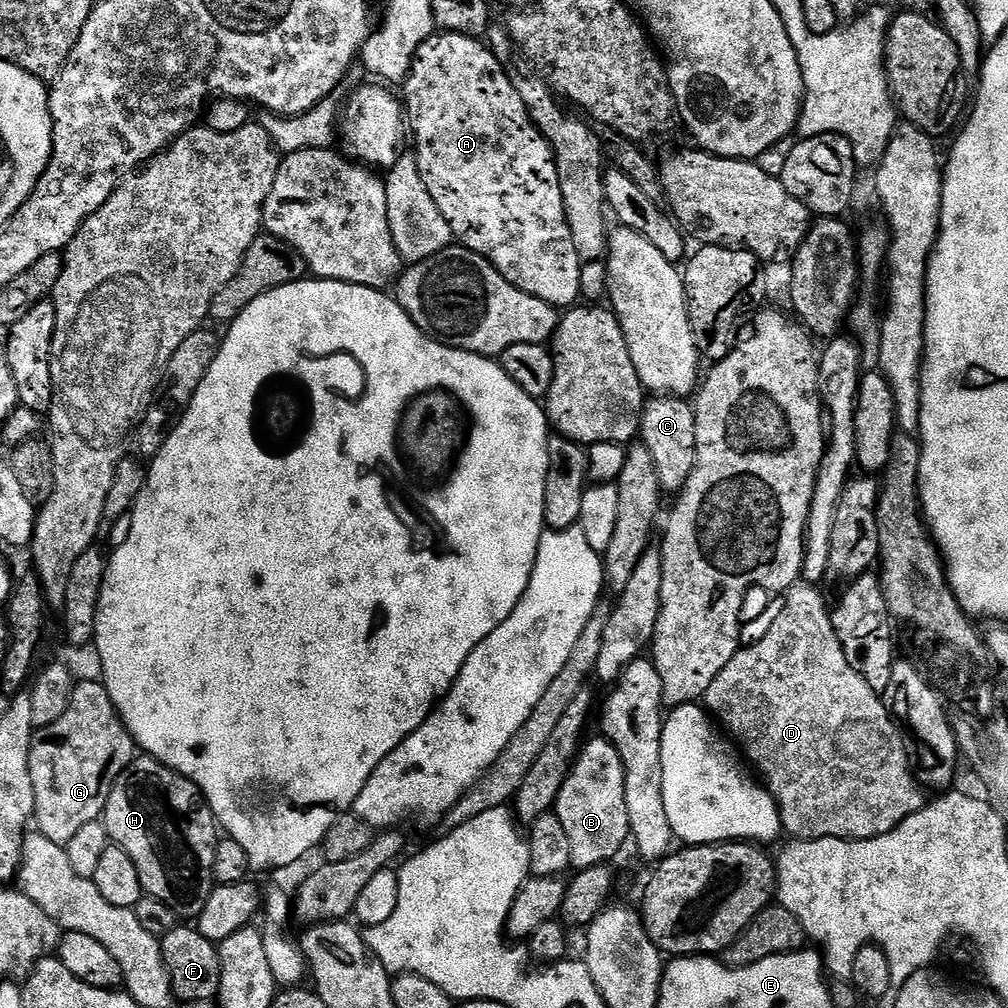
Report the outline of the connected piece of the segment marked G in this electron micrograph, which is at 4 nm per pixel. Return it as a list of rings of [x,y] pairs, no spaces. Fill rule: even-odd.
[[[73,687],[72,696],[68,699],[68,705],[62,718],[58,718],[58,722],[39,729],[28,746],[28,770],[32,783],[34,824],[40,827],[41,834],[50,843],[59,844],[59,846],[68,844],[70,838],[74,837],[82,826],[101,819],[106,799],[104,775],[111,770],[112,763],[116,760],[116,732],[112,729],[114,709],[107,692],[99,687],[96,688]]]

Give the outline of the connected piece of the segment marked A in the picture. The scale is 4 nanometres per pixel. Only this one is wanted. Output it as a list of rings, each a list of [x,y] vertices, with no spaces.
[[[444,32],[443,34],[429,36],[417,48],[412,67],[408,70],[408,75],[403,81],[403,84],[405,83],[404,96],[402,95],[402,112],[406,117],[406,128],[407,131],[408,128],[412,131],[412,140],[416,143],[416,161],[414,161],[416,173],[422,178],[430,198],[434,198],[434,206],[438,206],[438,210],[442,218],[448,223],[453,237],[468,251],[475,252],[477,257],[487,261],[505,284],[511,284],[519,292],[525,292],[527,296],[533,296],[557,310],[571,309],[579,301],[576,299],[580,296],[580,256],[576,253],[575,246],[572,245],[574,240],[570,235],[570,225],[564,211],[564,198],[560,191],[560,180],[555,175],[552,177],[550,173],[543,172],[543,168],[548,168],[551,164],[553,167],[553,149],[527,119],[524,119],[524,121],[514,114],[512,106],[514,96],[509,89],[507,91],[504,88],[504,72],[496,64],[498,62],[493,53],[487,47],[484,49],[479,43],[481,41],[471,35],[463,35],[459,32]]]

